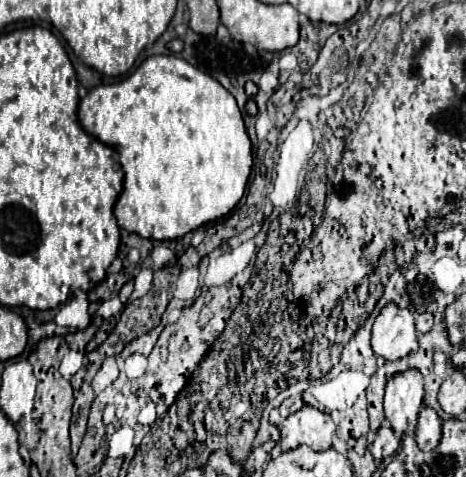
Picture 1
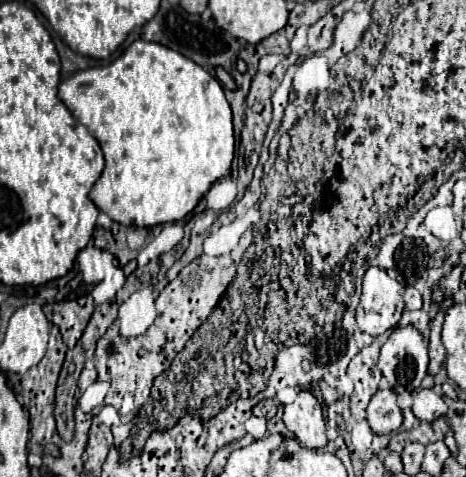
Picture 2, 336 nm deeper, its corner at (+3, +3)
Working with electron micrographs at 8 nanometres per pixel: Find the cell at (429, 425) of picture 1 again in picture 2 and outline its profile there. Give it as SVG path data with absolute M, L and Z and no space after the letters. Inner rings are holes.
M430 388L430 390L420 390L418 394L414 394L414 406L412 412L418 420L432 424L432 420L438 420L446 414L448 406L442 400L442 396L438 394L438 390Z

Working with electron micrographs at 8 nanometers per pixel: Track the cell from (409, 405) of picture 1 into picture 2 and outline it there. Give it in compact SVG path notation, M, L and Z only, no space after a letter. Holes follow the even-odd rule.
M412 326L396 328L380 350L378 368L388 382L388 388L392 388L396 394L418 392L422 378L428 374L428 348L426 348L426 342L424 342L422 334Z

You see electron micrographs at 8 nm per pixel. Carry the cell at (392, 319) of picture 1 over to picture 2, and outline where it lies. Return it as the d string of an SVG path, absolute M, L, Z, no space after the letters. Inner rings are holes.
M368 268L362 282L362 296L356 308L360 330L380 336L398 326L404 310L404 286L380 268Z

